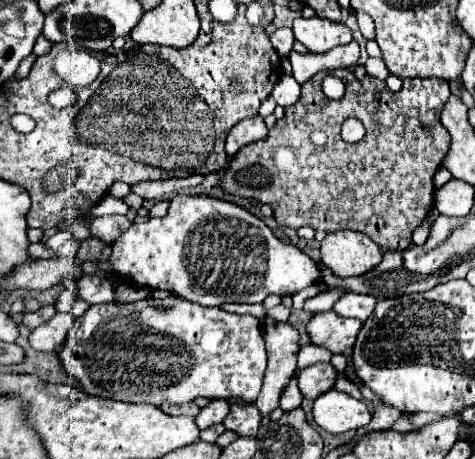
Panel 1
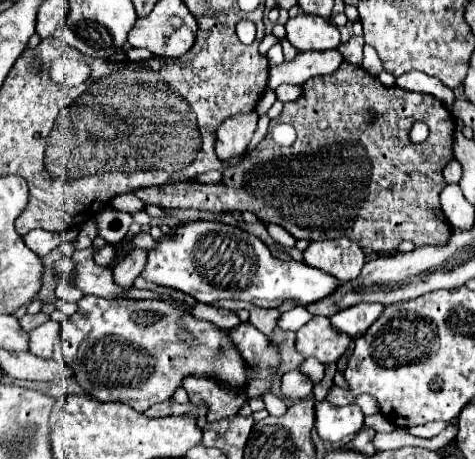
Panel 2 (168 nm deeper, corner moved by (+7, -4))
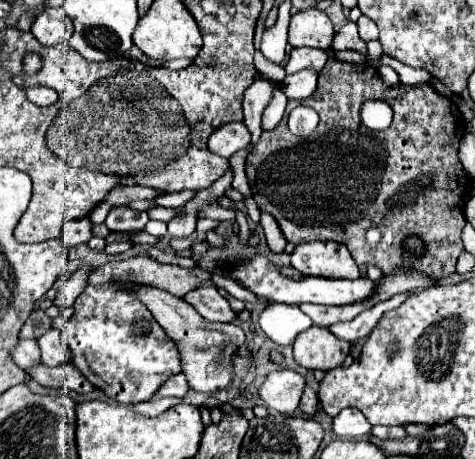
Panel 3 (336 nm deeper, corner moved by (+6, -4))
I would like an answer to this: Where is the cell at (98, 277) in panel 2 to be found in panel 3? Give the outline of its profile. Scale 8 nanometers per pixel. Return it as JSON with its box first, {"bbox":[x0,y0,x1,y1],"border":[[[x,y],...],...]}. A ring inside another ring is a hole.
{"bbox":[135,285,245,393],"border":[[[137,285],[135,291],[137,291],[135,295],[149,307],[149,311],[153,313],[157,323],[161,323],[165,333],[173,341],[177,341],[179,353],[181,353],[181,363],[183,363],[183,373],[187,375],[191,389],[203,391],[203,393],[215,393],[219,389],[225,389],[233,377],[231,357],[237,349],[235,335],[243,335],[243,339],[245,339],[243,329],[235,323],[207,321],[193,309],[193,305],[189,305],[187,301],[183,301],[167,291],[161,291],[161,289],[155,289],[149,285]]]}

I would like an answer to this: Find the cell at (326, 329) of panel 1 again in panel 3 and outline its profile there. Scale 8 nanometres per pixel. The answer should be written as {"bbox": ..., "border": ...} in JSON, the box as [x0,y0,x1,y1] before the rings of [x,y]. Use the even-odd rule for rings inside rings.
{"bbox":[293,325,349,371],"border":[[[317,325],[309,327],[293,343],[295,361],[311,371],[313,369],[329,371],[341,367],[347,355],[349,355],[349,343],[337,339],[329,329]]]}

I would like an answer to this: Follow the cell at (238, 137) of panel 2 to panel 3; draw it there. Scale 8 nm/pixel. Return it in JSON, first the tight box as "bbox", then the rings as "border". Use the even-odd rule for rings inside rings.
{"bbox":[209,121,251,159],"border":[[[241,121],[239,123],[227,123],[221,129],[211,133],[209,151],[217,153],[219,157],[229,159],[237,151],[245,149],[249,145],[249,139],[251,139],[249,131],[247,131],[247,127]]]}

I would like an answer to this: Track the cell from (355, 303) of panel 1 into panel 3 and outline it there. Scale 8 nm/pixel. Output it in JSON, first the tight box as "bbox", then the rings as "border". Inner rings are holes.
{"bbox":[329,290,420,343],"border":[[[414,290],[403,293],[403,295],[397,295],[397,297],[391,297],[389,301],[381,301],[381,303],[377,303],[377,305],[373,305],[373,309],[365,309],[365,313],[357,315],[355,319],[345,321],[345,323],[331,325],[329,329],[331,329],[331,333],[333,333],[335,337],[353,343],[353,341],[357,341],[357,339],[361,339],[361,337],[367,337],[385,311],[397,309],[407,297],[417,295],[419,292],[420,290]]]}

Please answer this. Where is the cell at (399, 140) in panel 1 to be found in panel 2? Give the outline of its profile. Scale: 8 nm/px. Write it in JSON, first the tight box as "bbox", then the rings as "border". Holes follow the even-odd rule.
{"bbox":[134,61,456,255],"border":[[[346,61],[336,73],[328,77],[312,77],[302,89],[304,93],[296,101],[286,103],[278,117],[278,123],[290,123],[298,133],[290,147],[276,145],[268,131],[258,143],[260,149],[252,149],[240,163],[224,169],[220,183],[172,183],[138,189],[134,193],[146,205],[158,205],[164,209],[192,207],[204,211],[252,211],[262,223],[276,223],[296,239],[318,241],[348,237],[360,243],[366,255],[392,253],[402,241],[412,241],[416,247],[446,243],[450,229],[440,209],[438,195],[446,185],[442,169],[452,161],[450,145],[456,131],[454,115],[436,97],[400,87],[386,87],[378,77],[368,75],[362,67],[354,67]],[[416,121],[424,121],[430,127],[428,139],[420,145],[408,139],[408,131]]]}

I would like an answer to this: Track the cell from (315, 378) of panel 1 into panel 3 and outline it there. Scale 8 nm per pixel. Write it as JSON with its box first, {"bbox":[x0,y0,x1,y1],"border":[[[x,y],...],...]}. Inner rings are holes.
{"bbox":[259,369,305,415],"border":[[[279,369],[271,371],[263,385],[259,387],[259,397],[265,401],[265,405],[277,413],[291,415],[299,407],[301,393],[305,389],[305,377],[291,369]]]}

